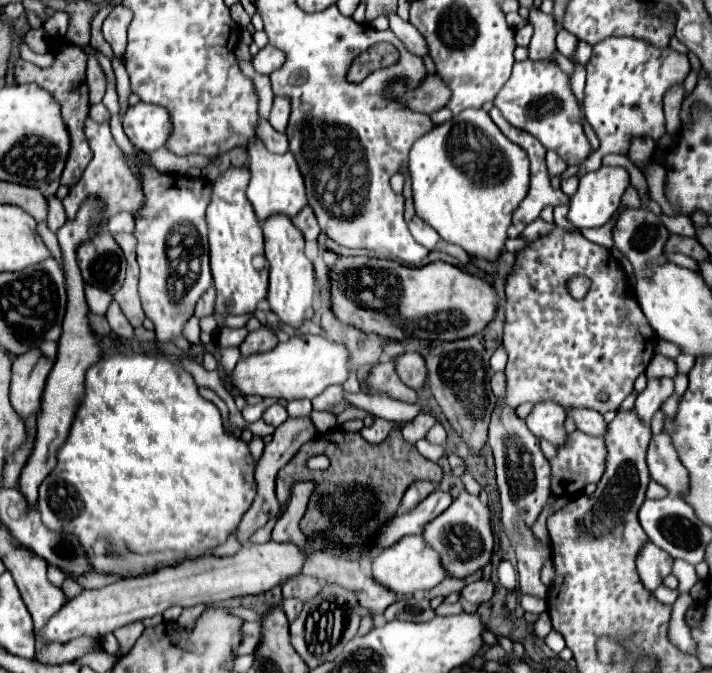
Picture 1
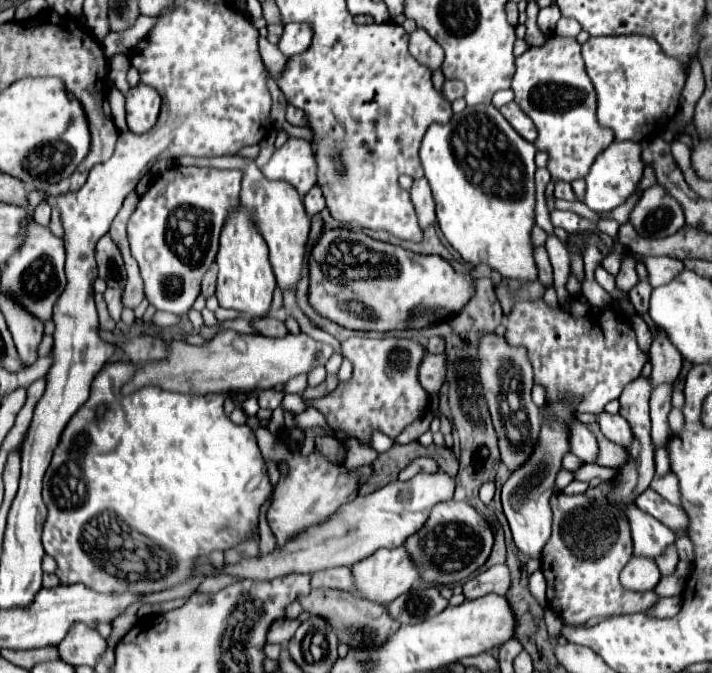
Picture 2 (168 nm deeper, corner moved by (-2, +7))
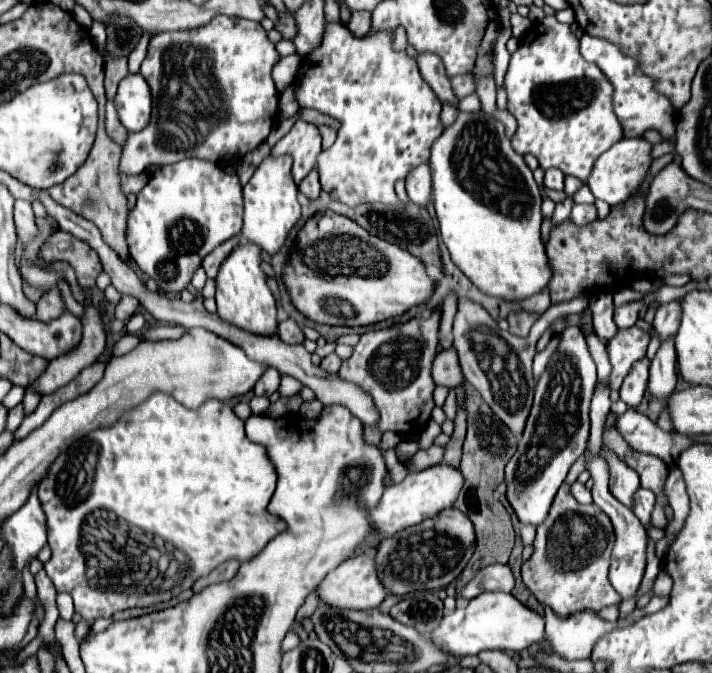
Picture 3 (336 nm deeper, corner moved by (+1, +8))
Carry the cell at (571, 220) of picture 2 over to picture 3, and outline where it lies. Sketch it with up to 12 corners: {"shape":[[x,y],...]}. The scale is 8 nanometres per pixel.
{"shape":[[575,204],[571,220],[579,226],[597,220],[595,204]]}

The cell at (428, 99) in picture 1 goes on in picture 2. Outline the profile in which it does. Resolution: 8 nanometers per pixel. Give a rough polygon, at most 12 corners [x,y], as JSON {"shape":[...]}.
{"shape":[[456,79],[444,81],[442,95],[446,101],[464,95],[464,83]]}

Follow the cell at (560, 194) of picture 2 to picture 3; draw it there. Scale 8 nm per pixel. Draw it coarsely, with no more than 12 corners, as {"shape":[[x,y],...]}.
{"shape":[[559,168],[545,170],[545,186],[563,190],[565,174]]}

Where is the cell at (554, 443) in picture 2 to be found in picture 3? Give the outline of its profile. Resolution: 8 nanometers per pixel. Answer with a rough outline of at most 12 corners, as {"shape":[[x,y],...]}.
{"shape":[[569,326],[505,468],[541,524],[589,440],[595,362]]}

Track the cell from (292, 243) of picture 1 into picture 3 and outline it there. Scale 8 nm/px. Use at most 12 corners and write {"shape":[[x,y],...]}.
{"shape":[[289,156],[243,186],[241,234],[277,252],[301,216]]}

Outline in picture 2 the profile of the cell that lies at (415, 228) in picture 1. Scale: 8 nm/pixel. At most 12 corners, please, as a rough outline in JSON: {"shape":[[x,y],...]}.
{"shape":[[424,177],[414,179],[410,199],[420,227],[436,225],[432,191]]}

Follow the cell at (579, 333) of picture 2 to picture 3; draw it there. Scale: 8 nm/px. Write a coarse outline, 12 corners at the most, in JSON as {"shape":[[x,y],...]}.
{"shape":[[639,326],[619,330],[607,344],[619,390],[633,362],[645,356],[649,332]]}

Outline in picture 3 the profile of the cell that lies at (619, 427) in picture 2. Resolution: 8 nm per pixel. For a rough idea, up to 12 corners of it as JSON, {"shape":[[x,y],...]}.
{"shape":[[633,408],[617,430],[633,450],[675,464],[689,436],[659,428]]}

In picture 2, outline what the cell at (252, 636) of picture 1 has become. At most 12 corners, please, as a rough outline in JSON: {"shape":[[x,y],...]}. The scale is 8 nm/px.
{"shape":[[276,619],[268,643],[286,645],[296,633],[298,619]]}

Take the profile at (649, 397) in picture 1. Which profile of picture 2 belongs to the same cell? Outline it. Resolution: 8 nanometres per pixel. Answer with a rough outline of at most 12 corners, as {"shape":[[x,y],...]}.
{"shape":[[662,329],[652,341],[652,387],[674,383],[682,355]]}

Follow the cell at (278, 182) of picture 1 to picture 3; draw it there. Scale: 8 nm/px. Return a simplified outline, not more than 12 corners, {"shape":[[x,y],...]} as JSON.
{"shape":[[297,120],[271,152],[293,158],[299,184],[317,164],[321,134]]}

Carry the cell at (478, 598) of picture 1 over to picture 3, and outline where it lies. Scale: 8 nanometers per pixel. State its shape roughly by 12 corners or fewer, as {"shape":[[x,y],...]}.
{"shape":[[491,564],[475,574],[461,596],[511,592],[515,578],[507,564]]}

